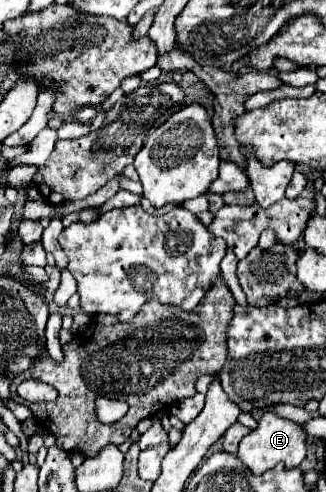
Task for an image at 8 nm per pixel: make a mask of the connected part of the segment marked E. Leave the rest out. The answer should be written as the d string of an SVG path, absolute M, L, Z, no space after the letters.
M266 412L258 420L258 426L250 434L246 434L242 438L240 450L238 450L238 458L254 474L264 474L266 470L274 468L280 462L292 468L292 466L298 466L306 458L306 442L308 442L308 434L306 434L302 424L296 424L296 422L288 420L288 418L282 418L276 412Z

